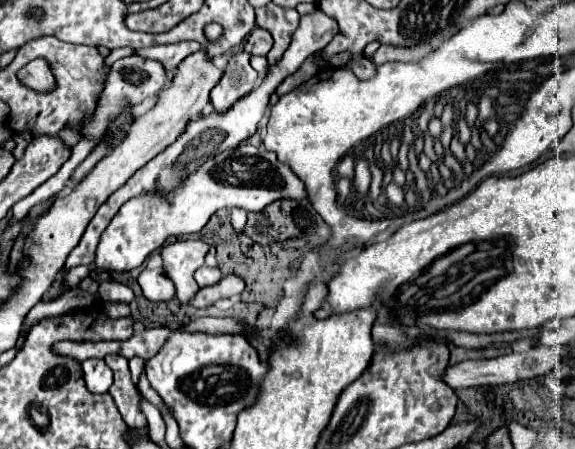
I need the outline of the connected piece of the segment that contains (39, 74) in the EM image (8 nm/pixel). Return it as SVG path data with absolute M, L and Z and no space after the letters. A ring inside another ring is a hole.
M34 59L30 61L22 71L20 71L20 79L24 81L24 85L36 89L36 91L52 91L54 89L54 79L50 73L50 67L44 59Z

